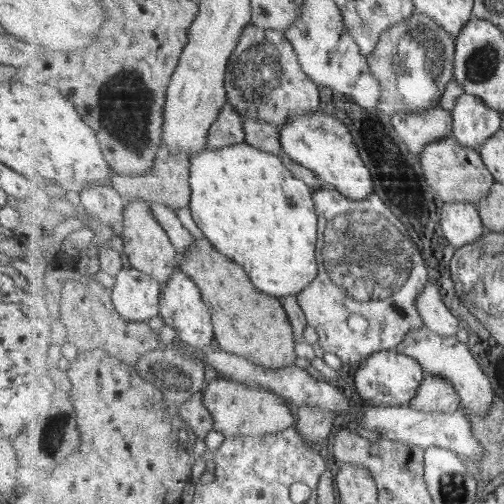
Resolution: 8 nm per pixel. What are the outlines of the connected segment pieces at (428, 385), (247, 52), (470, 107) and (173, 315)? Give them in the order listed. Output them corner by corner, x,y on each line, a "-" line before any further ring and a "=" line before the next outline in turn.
428,374
409,406
420,411
451,413
460,408
461,402
460,394
451,382
441,376
=
249,24
240,35
240,44
231,55
227,69
228,102
241,116
265,119
279,126
293,115
313,115
320,110
317,83
302,68
293,41
283,30
=
465,93
452,111
452,135
460,145
480,148
502,128
502,112
489,108
478,96
=
181,268
173,273
172,278
163,287
159,319
177,330
179,340
198,351
209,350
209,344
213,342
213,337
216,337
212,313
205,304
199,285

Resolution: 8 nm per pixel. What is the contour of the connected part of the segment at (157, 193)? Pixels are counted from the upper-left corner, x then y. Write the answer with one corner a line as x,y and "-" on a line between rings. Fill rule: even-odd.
187,152
170,153
166,157
160,155
148,174
135,177
113,174
110,181
113,189
117,191
121,198
125,199
126,203
145,200
165,204
173,210
179,210
179,208
185,208
185,206
189,207
192,199
190,185
191,163
191,154
187,154

